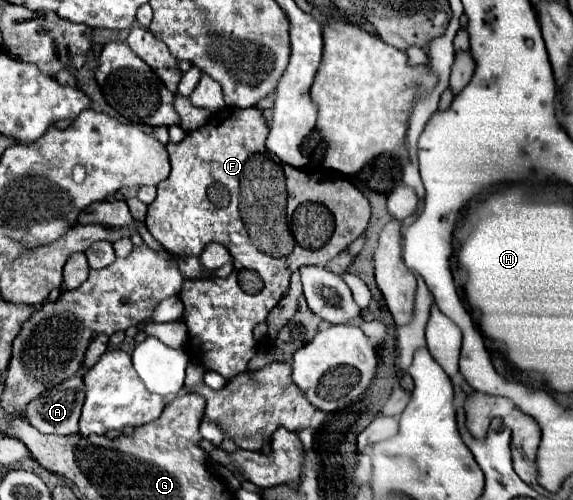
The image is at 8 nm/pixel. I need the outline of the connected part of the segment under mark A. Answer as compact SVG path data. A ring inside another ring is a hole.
M72 376L34 400L26 420L44 434L78 434L84 398L86 388L82 376Z

